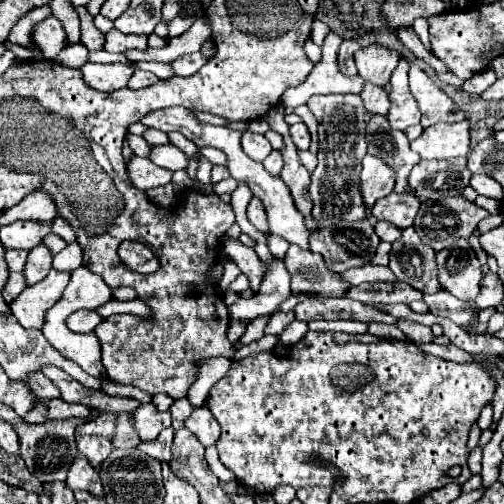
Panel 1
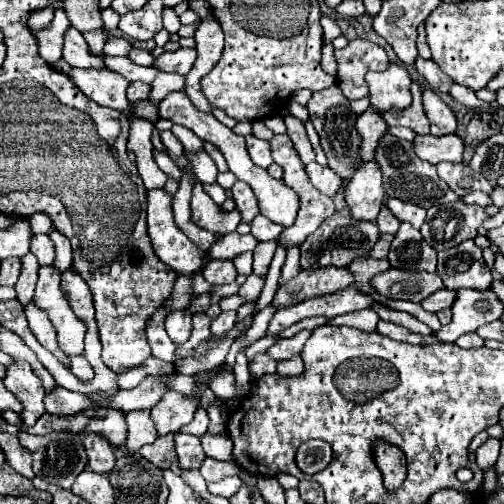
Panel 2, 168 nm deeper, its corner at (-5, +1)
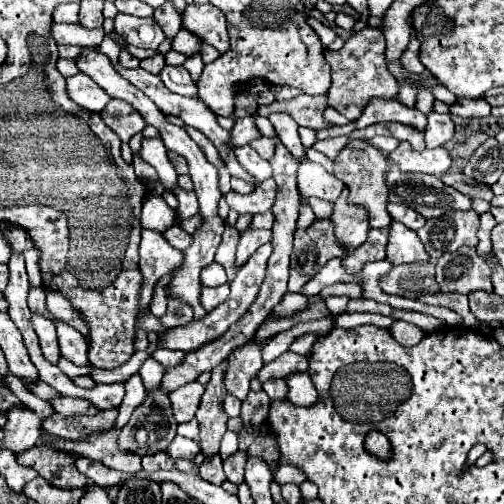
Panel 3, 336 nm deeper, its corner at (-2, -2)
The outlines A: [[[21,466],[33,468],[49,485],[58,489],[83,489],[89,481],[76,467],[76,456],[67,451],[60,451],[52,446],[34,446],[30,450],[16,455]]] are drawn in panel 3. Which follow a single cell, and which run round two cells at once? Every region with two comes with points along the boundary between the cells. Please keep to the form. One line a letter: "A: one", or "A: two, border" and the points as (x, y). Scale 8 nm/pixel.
A: one

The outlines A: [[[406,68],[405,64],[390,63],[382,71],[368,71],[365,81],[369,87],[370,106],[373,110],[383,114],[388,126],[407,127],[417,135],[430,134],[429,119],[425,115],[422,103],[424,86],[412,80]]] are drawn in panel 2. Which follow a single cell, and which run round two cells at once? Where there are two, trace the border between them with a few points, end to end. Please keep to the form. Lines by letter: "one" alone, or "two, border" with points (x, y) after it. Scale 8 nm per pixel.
A: two, border (413, 80), (409, 88), (410, 104), (402, 109), (388, 109), (382, 113)

